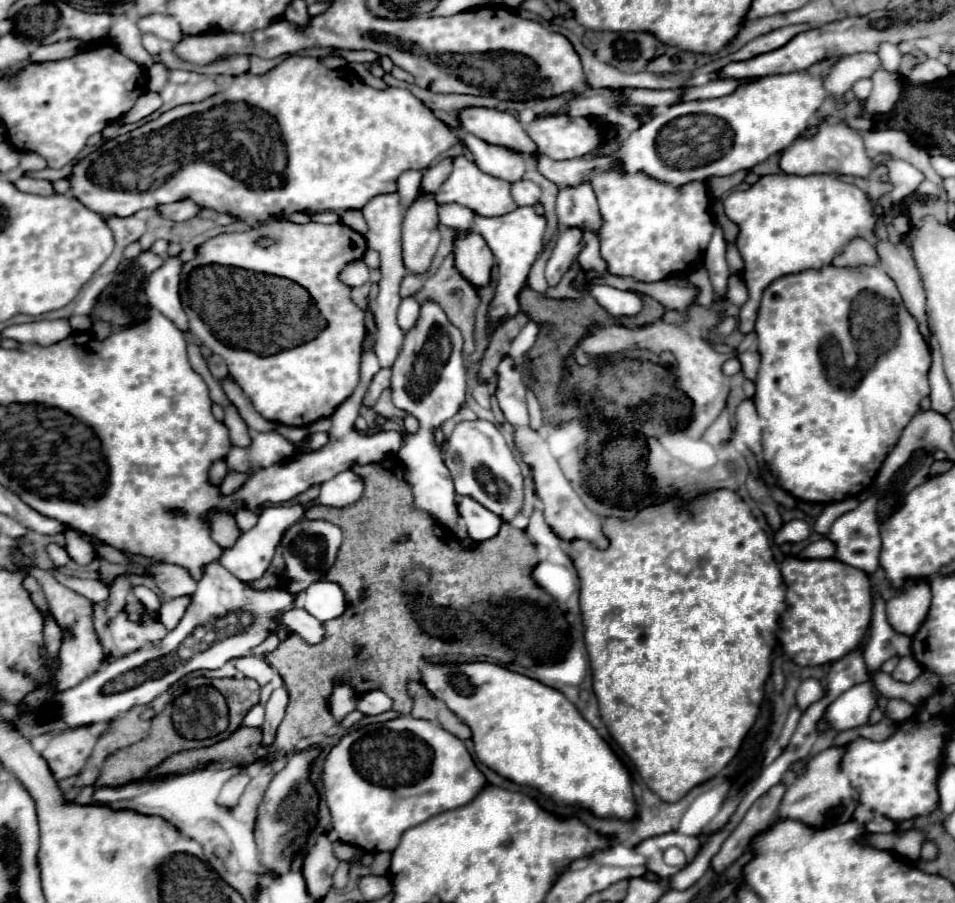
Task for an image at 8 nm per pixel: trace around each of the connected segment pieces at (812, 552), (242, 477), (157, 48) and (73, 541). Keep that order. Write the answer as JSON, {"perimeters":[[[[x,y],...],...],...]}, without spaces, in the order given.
{"perimeters":[[[[821,538],[809,544],[799,556],[801,558],[833,558],[833,542],[829,538]]],[[[231,472],[231,474],[227,474],[225,482],[219,486],[219,488],[221,488],[221,494],[231,494],[231,492],[235,492],[241,484],[245,484],[247,476],[249,476],[249,474],[241,474],[241,472]]],[[[153,34],[143,36],[143,46],[151,56],[157,56],[161,52],[161,40],[157,36],[153,36]]],[[[67,530],[65,532],[65,550],[67,554],[71,556],[71,560],[75,560],[79,566],[87,566],[95,560],[95,554],[93,554],[93,546],[89,546],[89,542],[85,542],[75,530]]]]}

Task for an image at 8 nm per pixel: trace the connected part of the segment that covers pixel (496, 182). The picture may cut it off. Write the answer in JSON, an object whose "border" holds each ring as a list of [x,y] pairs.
{"border":[[[459,156],[459,158],[455,158],[453,172],[443,182],[443,186],[437,190],[437,202],[439,204],[457,202],[461,206],[467,206],[469,210],[473,210],[479,216],[503,216],[503,214],[509,214],[509,212],[513,212],[517,208],[517,204],[513,202],[509,190],[511,190],[511,184],[509,182],[481,172],[475,166],[475,162],[471,162],[465,156]]]}

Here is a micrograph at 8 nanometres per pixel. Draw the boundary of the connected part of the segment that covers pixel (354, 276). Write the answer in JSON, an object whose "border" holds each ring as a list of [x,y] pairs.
{"border":[[[357,260],[357,262],[351,262],[343,272],[341,272],[341,280],[355,288],[355,286],[363,286],[367,280],[369,280],[369,268],[365,266],[363,260]]]}

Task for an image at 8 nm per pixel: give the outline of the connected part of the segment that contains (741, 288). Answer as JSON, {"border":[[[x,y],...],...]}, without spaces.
{"border":[[[731,276],[727,300],[737,304],[737,306],[743,306],[747,302],[747,298],[749,298],[749,294],[747,294],[747,288],[745,288],[745,282],[741,280],[741,276]]]}

